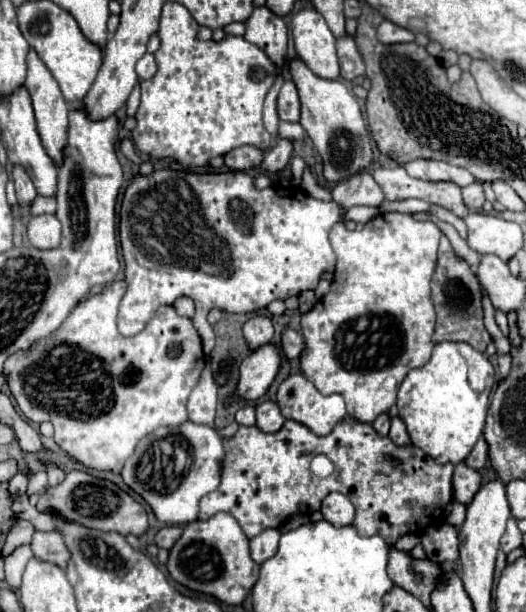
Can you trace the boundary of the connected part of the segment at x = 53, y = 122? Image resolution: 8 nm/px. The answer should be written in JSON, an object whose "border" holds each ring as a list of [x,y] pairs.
{"border":[[[35,50],[29,52],[27,66],[29,66],[29,70],[27,70],[25,88],[29,90],[31,100],[33,100],[37,128],[39,128],[39,134],[41,134],[41,140],[43,140],[43,146],[45,146],[47,154],[59,166],[63,162],[63,148],[65,148],[65,138],[67,138],[67,112],[69,112],[69,106],[67,106],[67,102],[63,102],[63,94],[61,94],[55,78],[51,76],[51,72],[43,64],[43,60],[35,54]]]}

